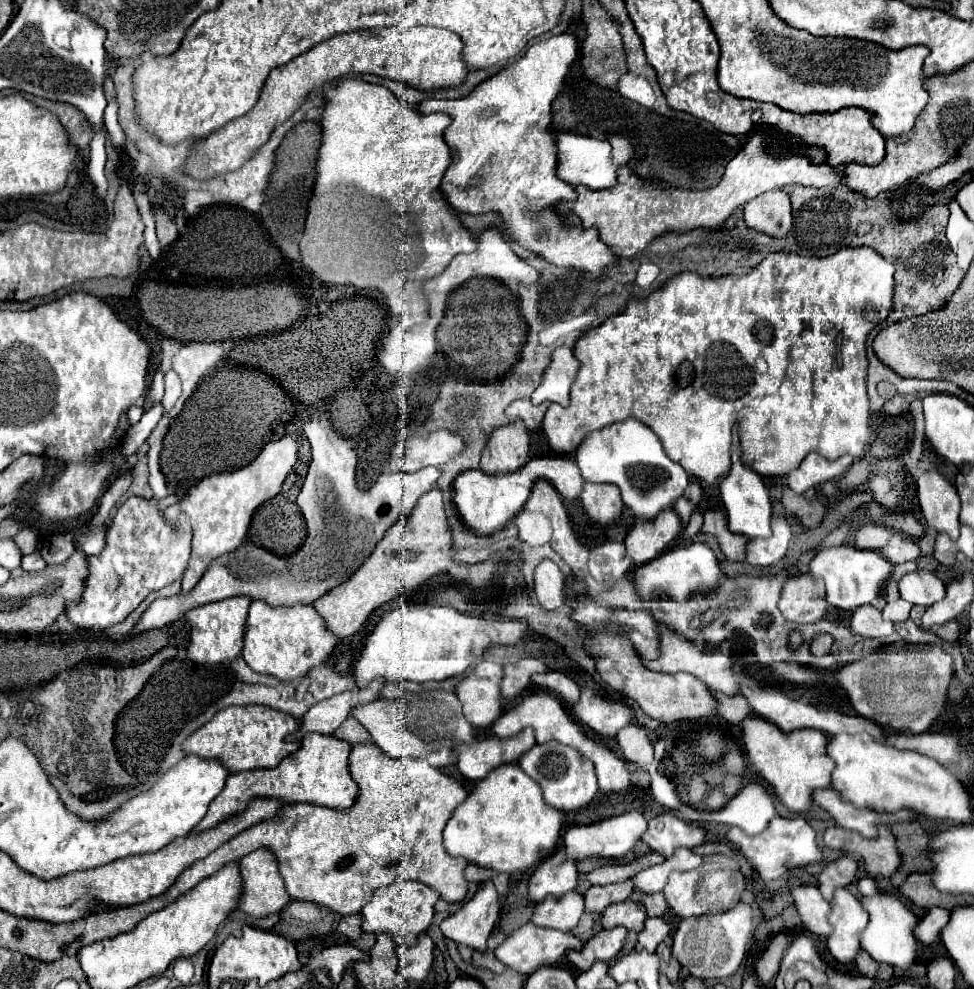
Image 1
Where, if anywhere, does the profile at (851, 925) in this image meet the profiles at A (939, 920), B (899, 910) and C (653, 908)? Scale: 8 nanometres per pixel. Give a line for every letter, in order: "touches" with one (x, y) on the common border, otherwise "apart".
A: apart
B: touches (866, 924)
C: apart

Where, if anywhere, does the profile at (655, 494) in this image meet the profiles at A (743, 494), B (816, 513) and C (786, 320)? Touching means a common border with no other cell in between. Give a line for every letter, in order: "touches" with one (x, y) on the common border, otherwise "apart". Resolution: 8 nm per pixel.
A: apart
B: apart
C: touches (651, 430)

